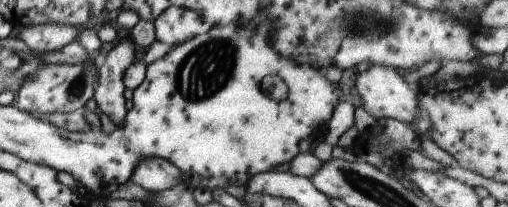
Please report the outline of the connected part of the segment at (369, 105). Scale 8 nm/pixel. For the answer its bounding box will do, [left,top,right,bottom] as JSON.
[356,65,418,123]

